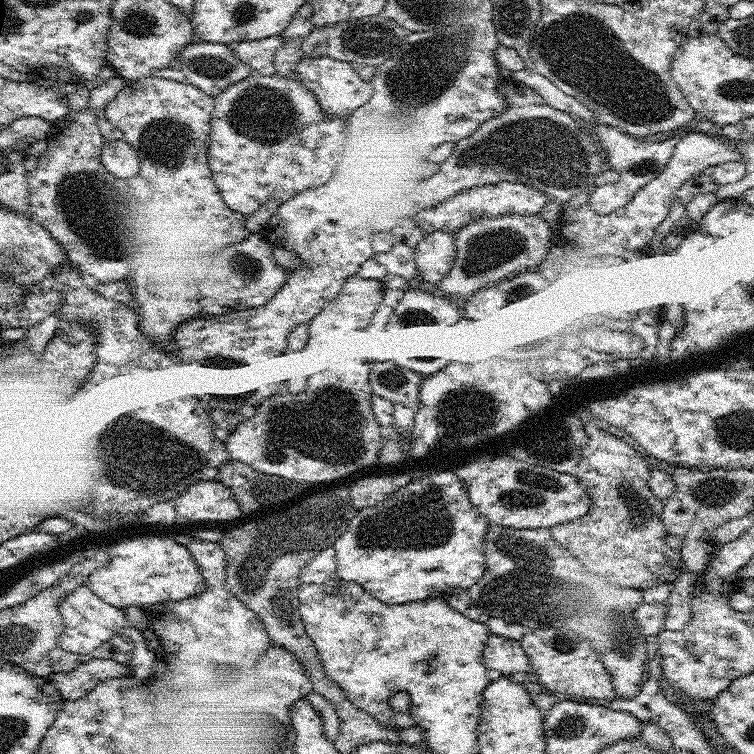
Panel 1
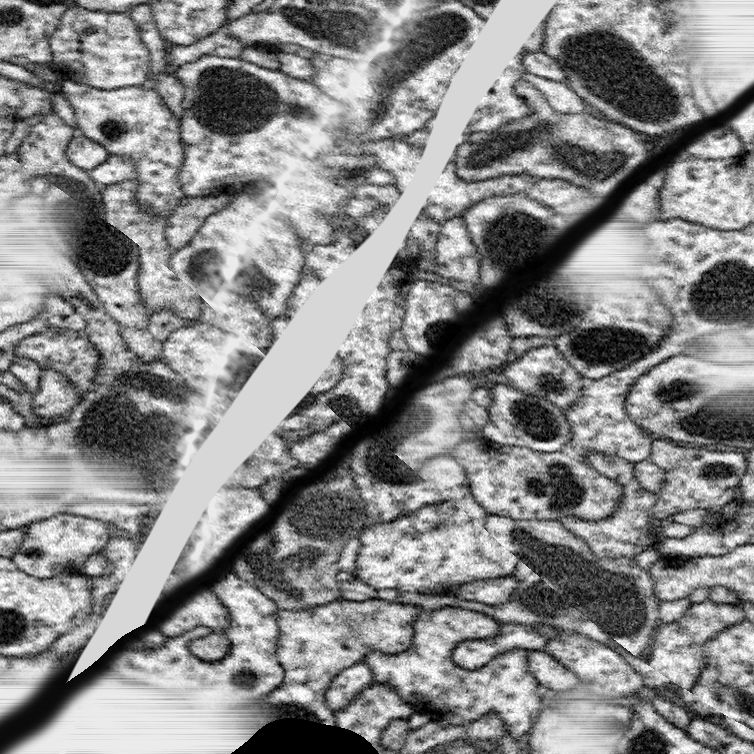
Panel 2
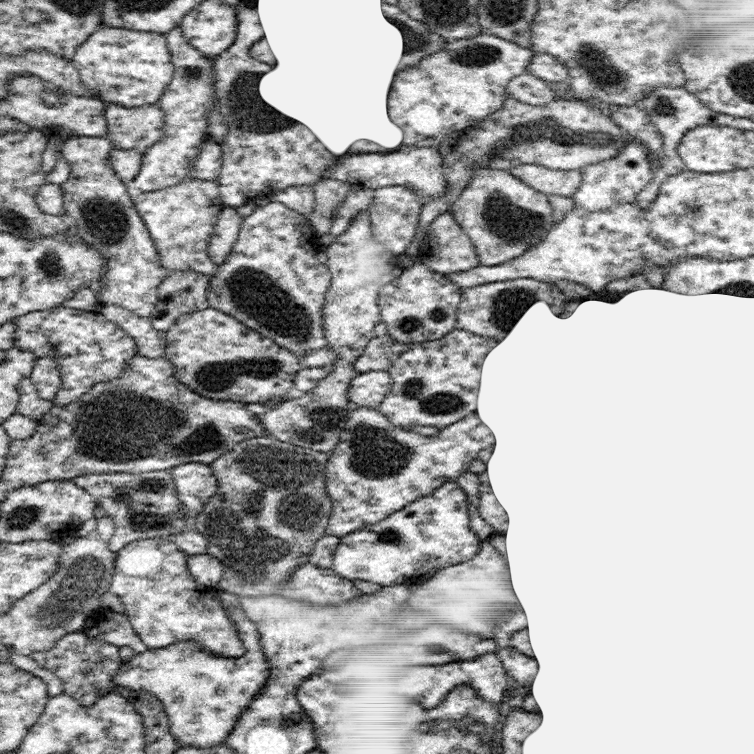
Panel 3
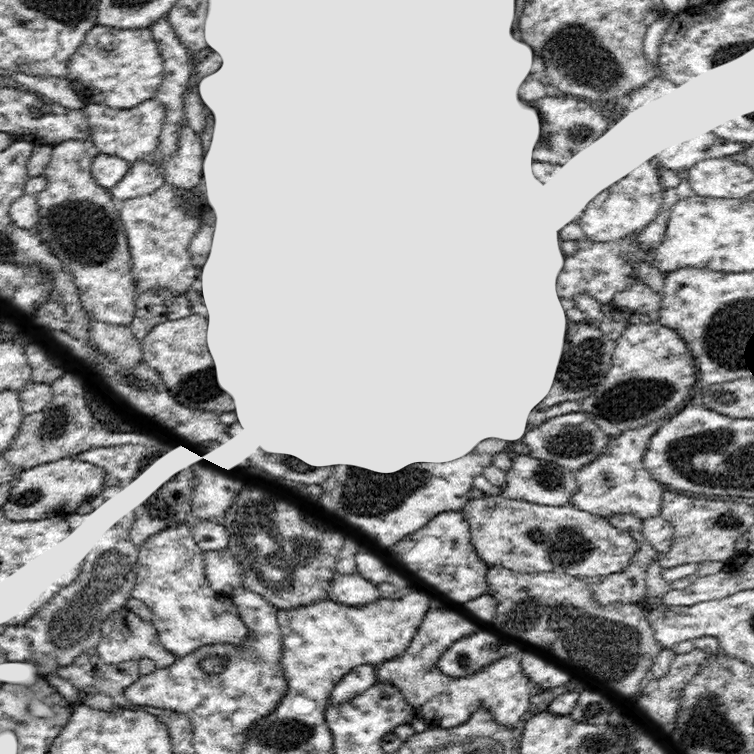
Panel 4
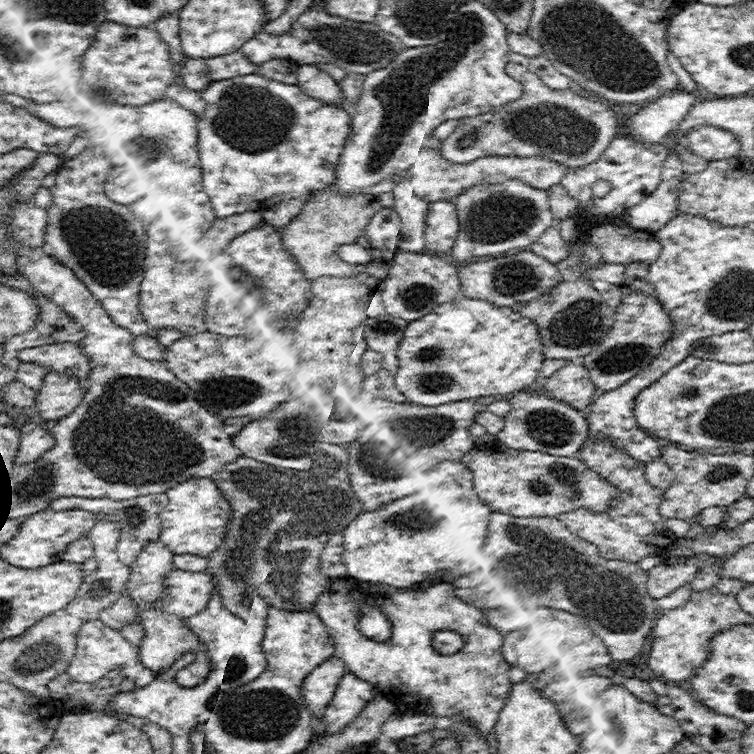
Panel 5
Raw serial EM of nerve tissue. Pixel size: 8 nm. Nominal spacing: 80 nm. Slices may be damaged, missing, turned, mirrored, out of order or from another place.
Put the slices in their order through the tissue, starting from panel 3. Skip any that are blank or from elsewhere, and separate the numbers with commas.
3, 4, 2, 5, 1

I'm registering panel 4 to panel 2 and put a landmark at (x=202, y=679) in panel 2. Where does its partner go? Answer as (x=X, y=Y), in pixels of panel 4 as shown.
(x=207, y=697)

